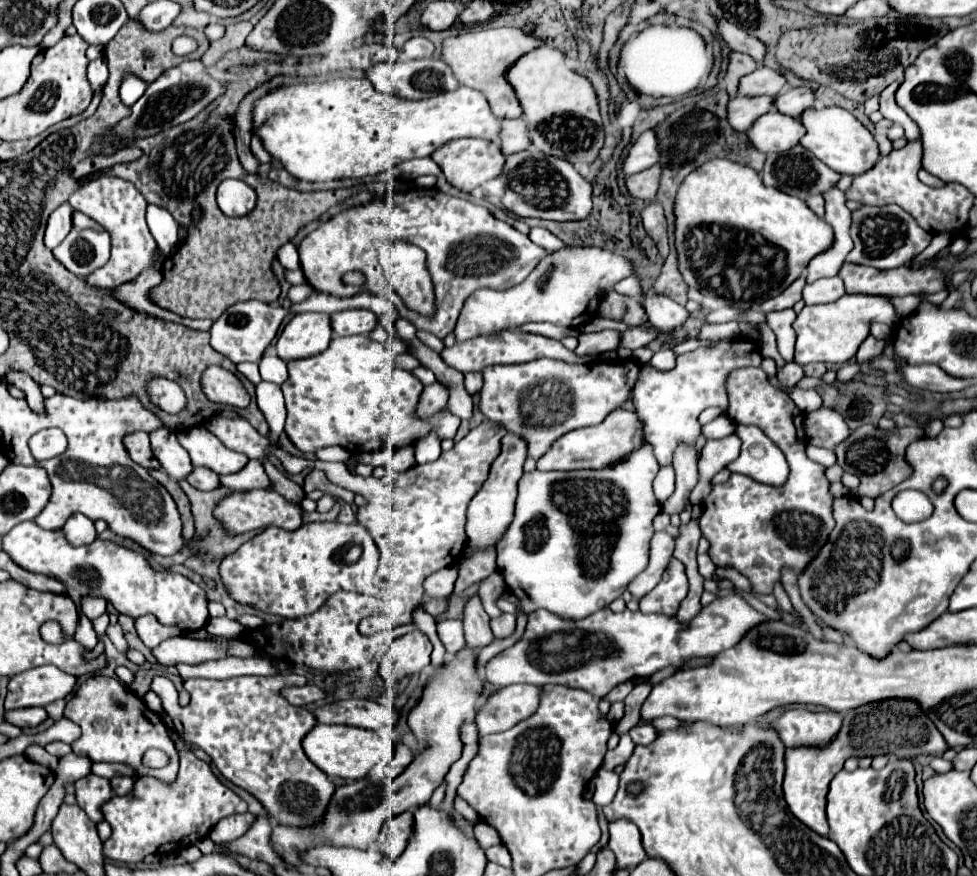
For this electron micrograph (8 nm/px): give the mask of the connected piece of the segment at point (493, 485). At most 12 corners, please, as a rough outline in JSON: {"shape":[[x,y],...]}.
{"shape":[[501,438],[499,464],[467,510],[473,552],[495,548],[513,520],[527,444]]}

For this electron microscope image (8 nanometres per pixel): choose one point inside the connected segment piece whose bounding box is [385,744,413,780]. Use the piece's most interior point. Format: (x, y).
(403, 756)

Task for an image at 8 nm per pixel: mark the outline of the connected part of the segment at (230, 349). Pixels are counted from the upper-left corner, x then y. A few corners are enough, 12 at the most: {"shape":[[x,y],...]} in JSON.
{"shape":[[237,302],[211,326],[231,362],[259,362],[283,308]]}

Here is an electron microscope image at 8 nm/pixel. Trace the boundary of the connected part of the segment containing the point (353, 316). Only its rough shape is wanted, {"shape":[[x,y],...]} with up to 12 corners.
{"shape":[[371,310],[331,314],[337,336],[369,334],[377,324]]}

